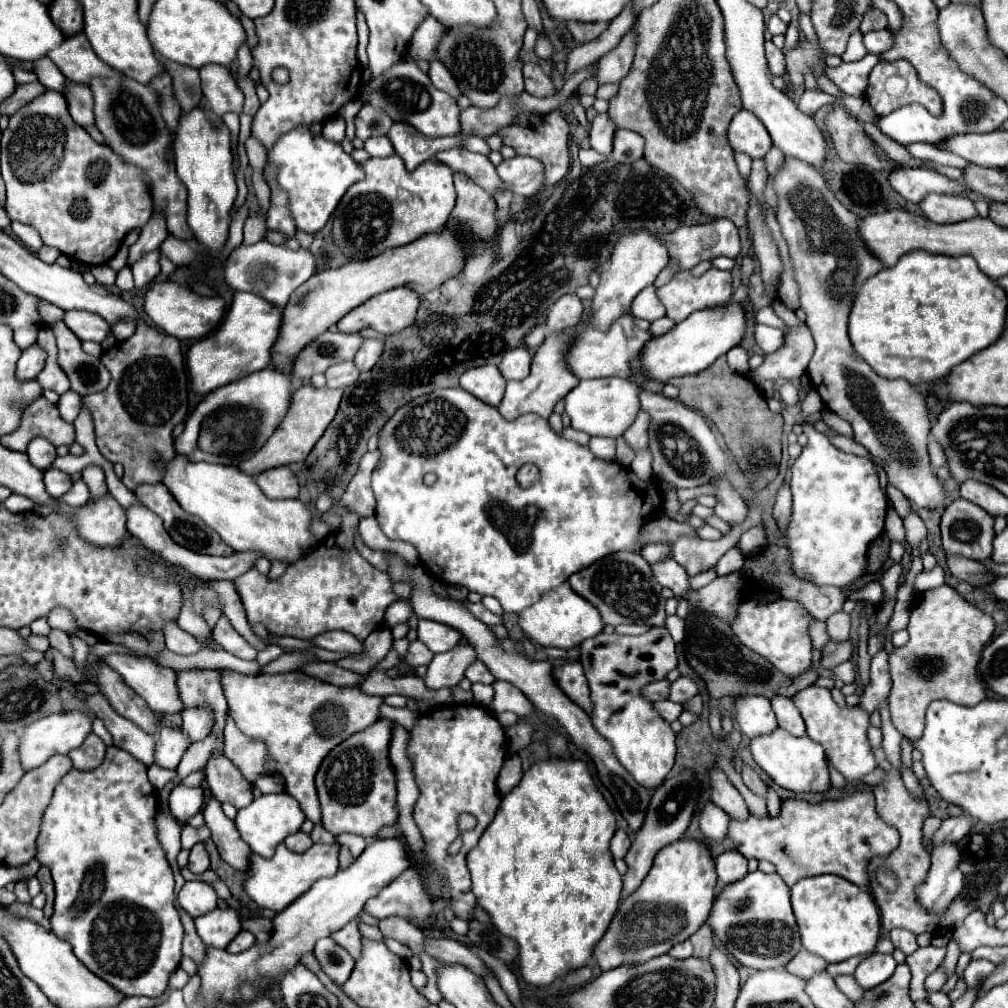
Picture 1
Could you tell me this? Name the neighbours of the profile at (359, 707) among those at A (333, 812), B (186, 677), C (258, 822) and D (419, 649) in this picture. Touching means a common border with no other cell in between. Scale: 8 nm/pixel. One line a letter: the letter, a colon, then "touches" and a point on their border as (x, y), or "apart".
A: touches (323, 759)
B: touches (223, 691)
C: touches (298, 802)
D: apart

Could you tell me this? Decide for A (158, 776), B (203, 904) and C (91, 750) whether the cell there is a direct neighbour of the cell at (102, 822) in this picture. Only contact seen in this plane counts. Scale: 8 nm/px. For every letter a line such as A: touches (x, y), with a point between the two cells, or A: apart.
A: touches (149, 780)
B: touches (175, 899)
C: touches (92, 769)

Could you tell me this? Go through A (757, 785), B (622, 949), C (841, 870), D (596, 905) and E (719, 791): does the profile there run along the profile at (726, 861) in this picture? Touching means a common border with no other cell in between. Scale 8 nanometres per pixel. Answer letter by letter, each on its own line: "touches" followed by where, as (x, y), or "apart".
A: apart
B: touches (715, 869)
C: touches (740, 852)
D: apart
E: apart

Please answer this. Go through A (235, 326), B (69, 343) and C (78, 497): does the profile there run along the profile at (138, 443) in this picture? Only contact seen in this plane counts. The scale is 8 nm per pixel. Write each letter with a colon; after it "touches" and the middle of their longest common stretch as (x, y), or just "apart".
A: touches (186, 371)
B: touches (109, 382)
C: apart

